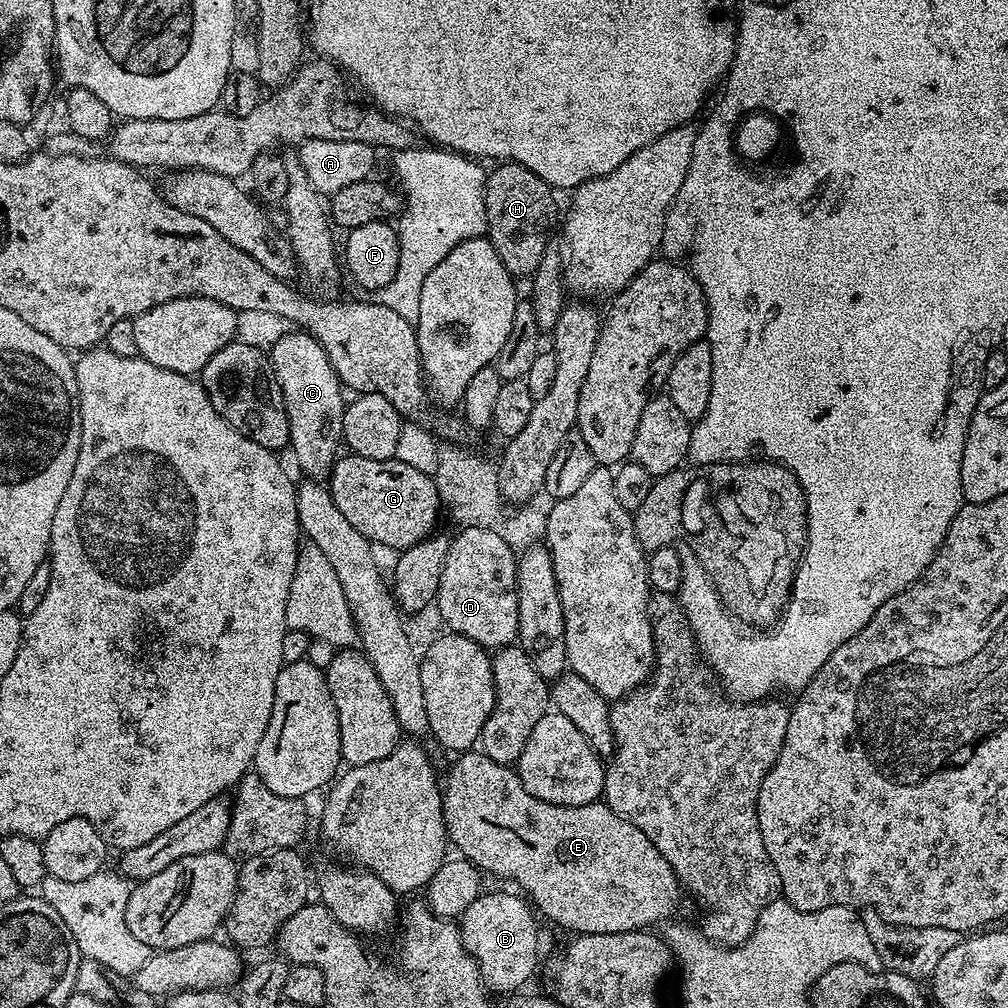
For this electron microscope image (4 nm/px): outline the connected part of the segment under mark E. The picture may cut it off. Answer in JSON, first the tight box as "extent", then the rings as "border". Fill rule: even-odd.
{"extent":[442,750,682,934],"border":[[[469,750],[463,754],[457,755],[452,764],[452,769],[448,772],[448,789],[443,789],[442,799],[444,802],[444,825],[448,831],[448,839],[451,847],[457,848],[459,855],[471,864],[475,864],[481,873],[492,876],[501,876],[504,880],[513,880],[517,884],[515,887],[534,905],[535,911],[541,917],[553,920],[560,928],[565,928],[568,934],[622,934],[623,932],[638,932],[647,929],[648,924],[656,924],[659,920],[668,922],[673,919],[672,916],[680,908],[680,892],[682,885],[680,880],[674,874],[670,862],[658,854],[654,842],[638,830],[638,826],[631,824],[626,818],[619,816],[616,811],[609,808],[603,802],[593,802],[586,805],[556,805],[554,802],[543,801],[542,798],[536,798],[526,790],[520,781],[517,773],[509,765],[499,764],[489,758],[485,752],[479,750]]]}

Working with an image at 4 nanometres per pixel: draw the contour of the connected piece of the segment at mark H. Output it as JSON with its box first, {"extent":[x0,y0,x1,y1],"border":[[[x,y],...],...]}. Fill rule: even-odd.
{"extent":[485,162,556,278],"border":[[[500,162],[487,173],[485,188],[486,239],[492,243],[502,266],[514,278],[531,277],[542,262],[542,254],[550,247],[548,235],[556,216],[554,190],[538,174],[520,164]]]}

